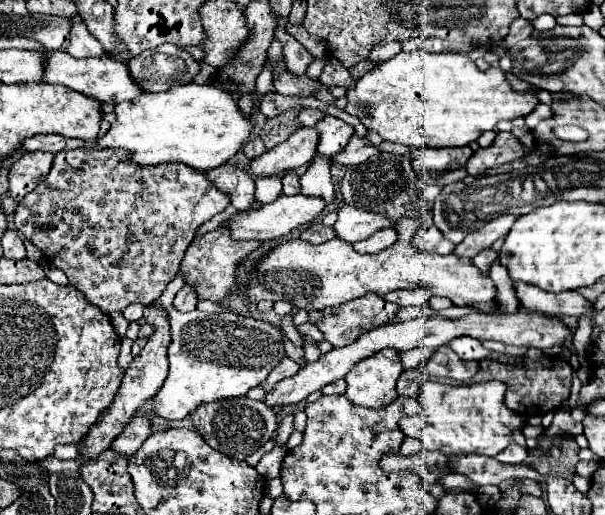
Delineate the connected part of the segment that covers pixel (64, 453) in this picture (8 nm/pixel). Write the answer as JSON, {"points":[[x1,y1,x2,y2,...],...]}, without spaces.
{"points":[[62,444,62,446,56,446,54,456,60,460,74,460,76,458,74,450,76,450,76,444]]}

